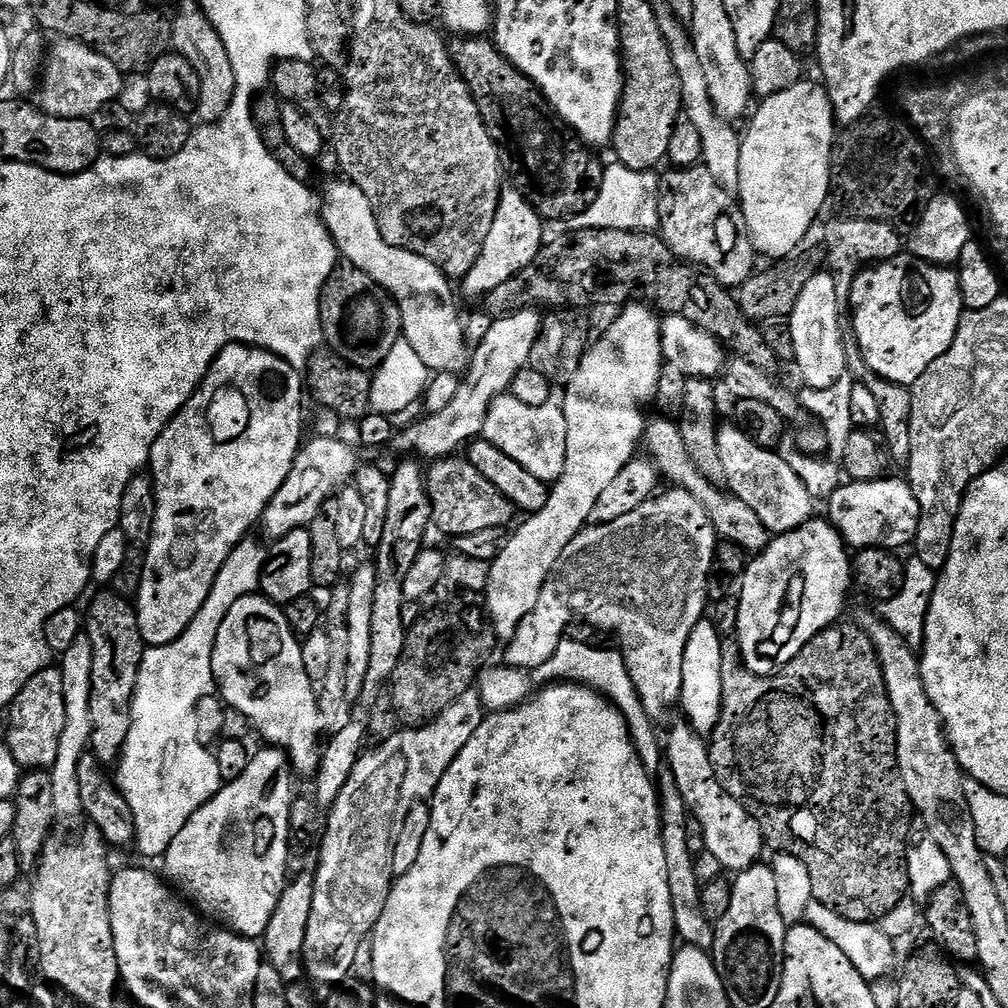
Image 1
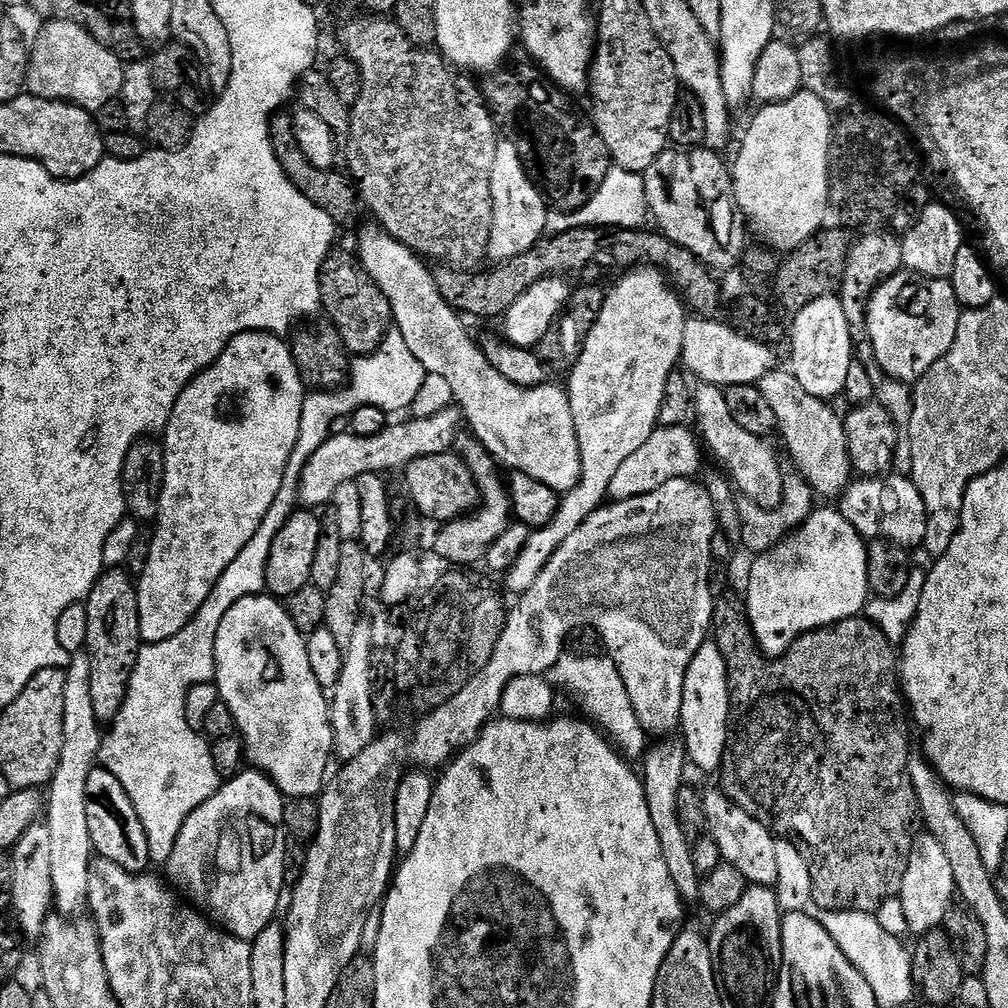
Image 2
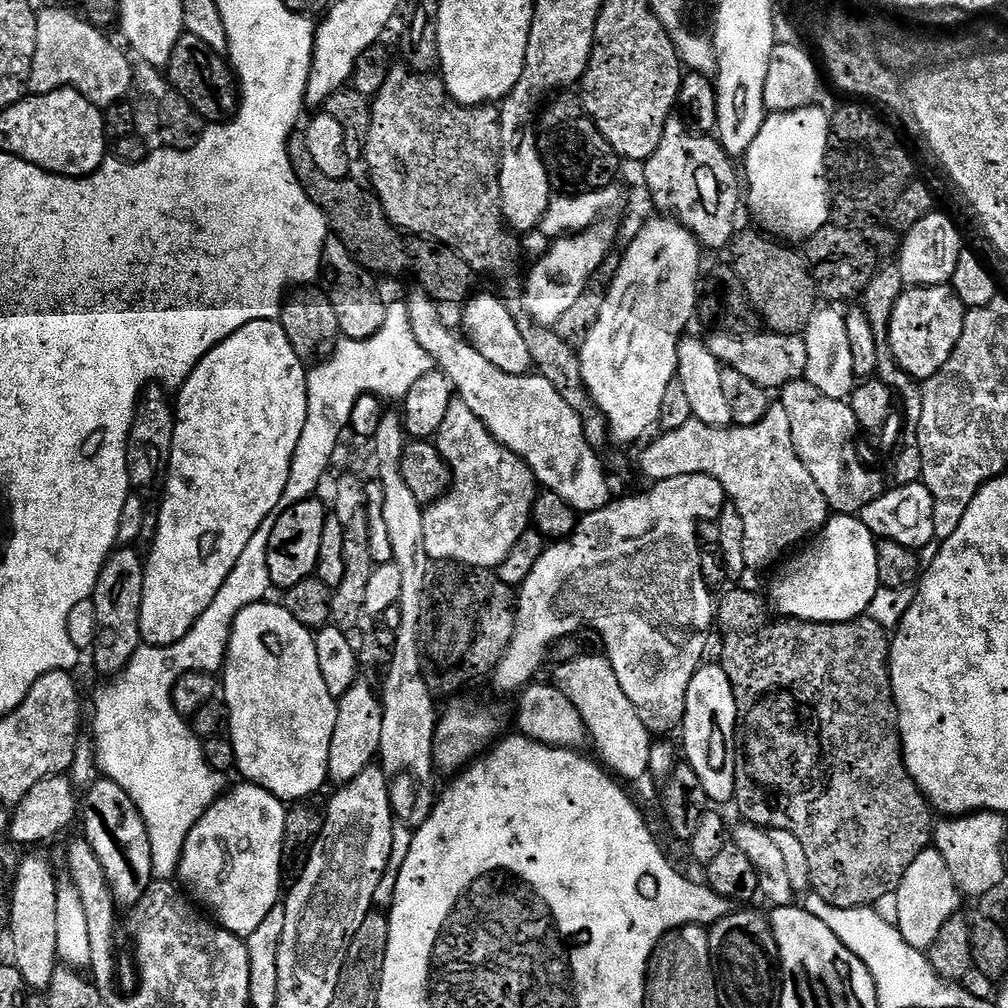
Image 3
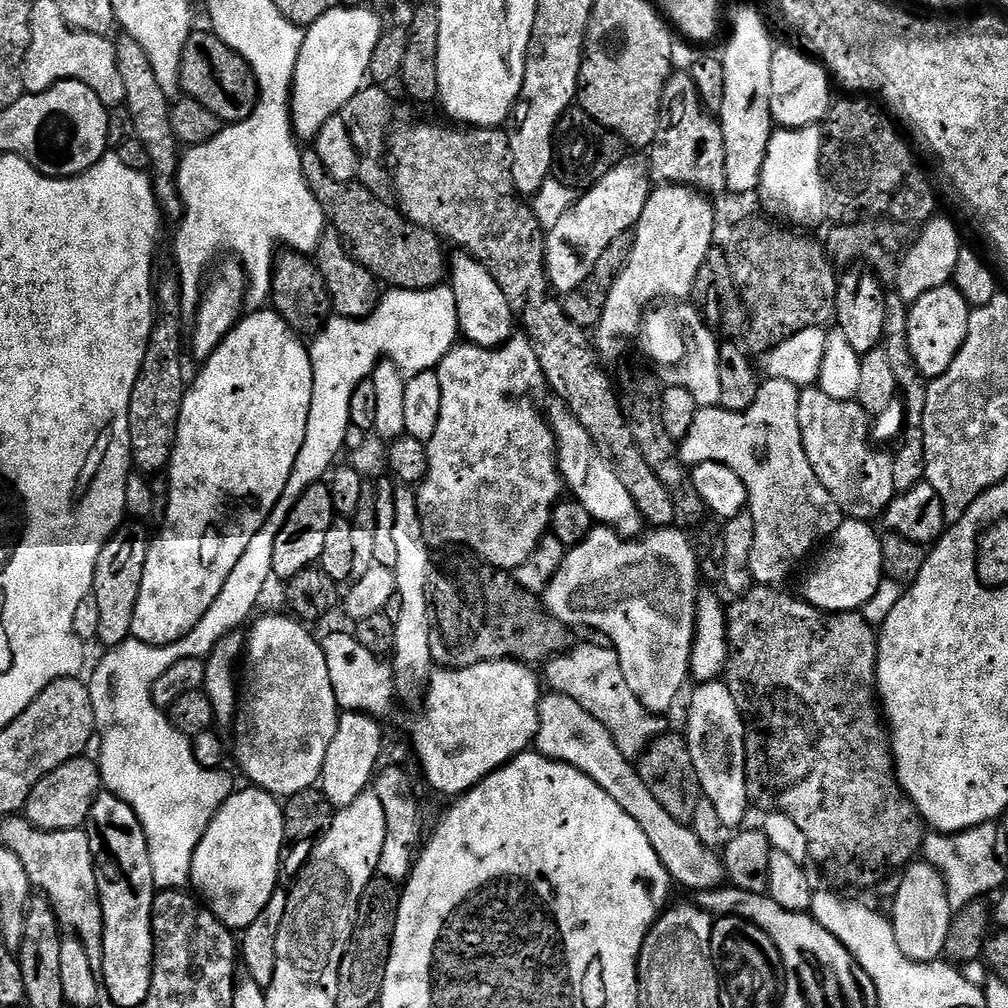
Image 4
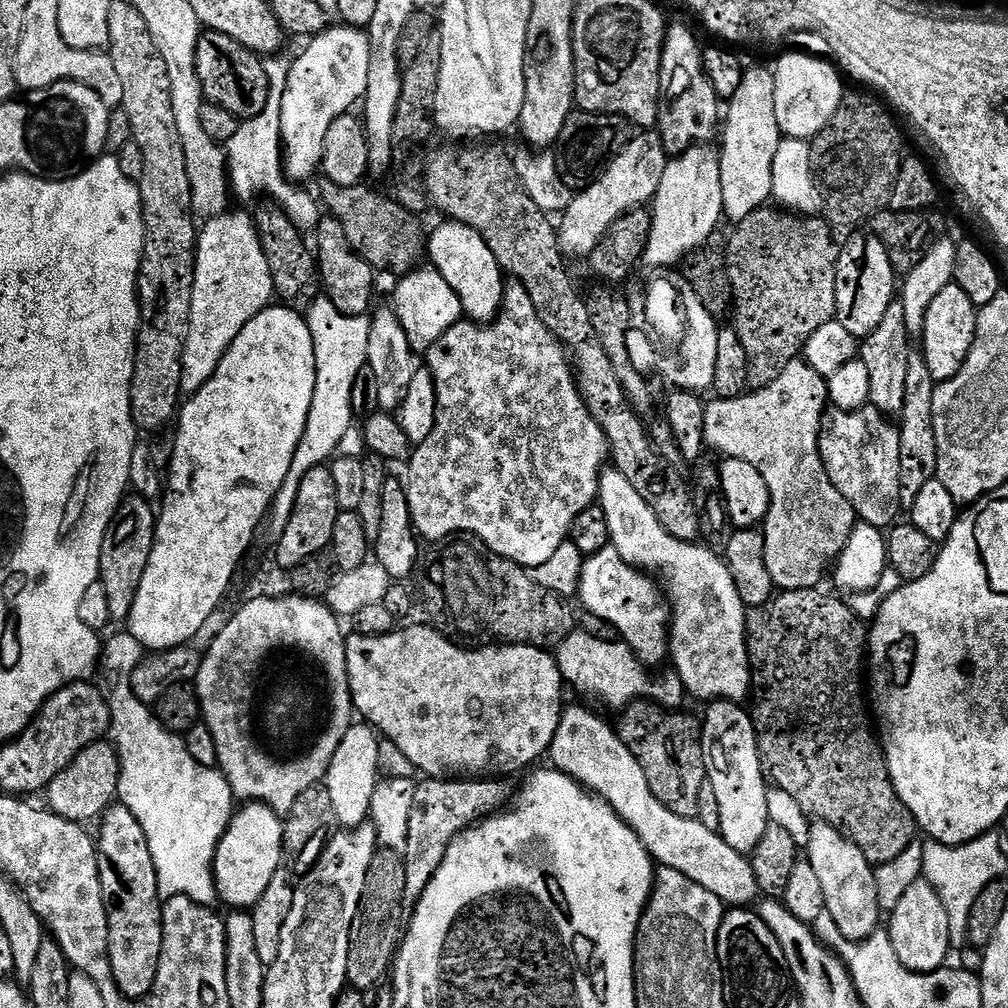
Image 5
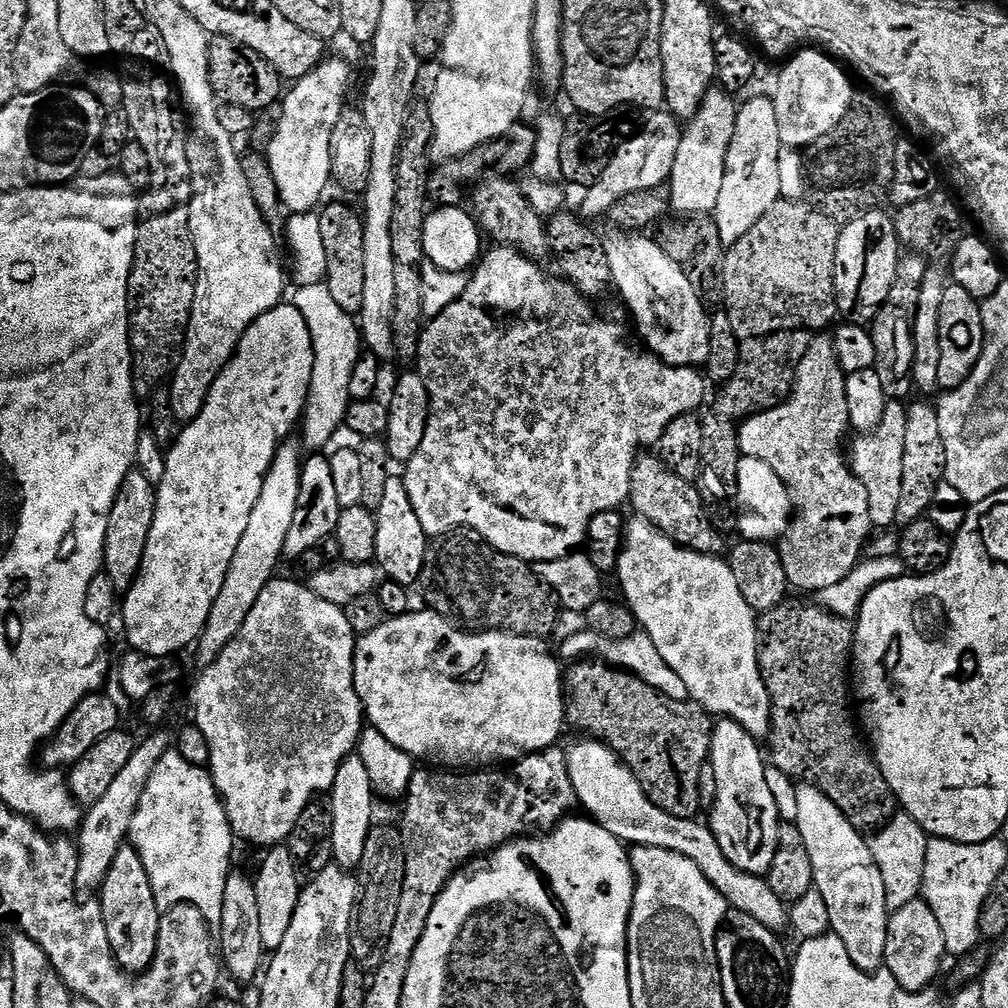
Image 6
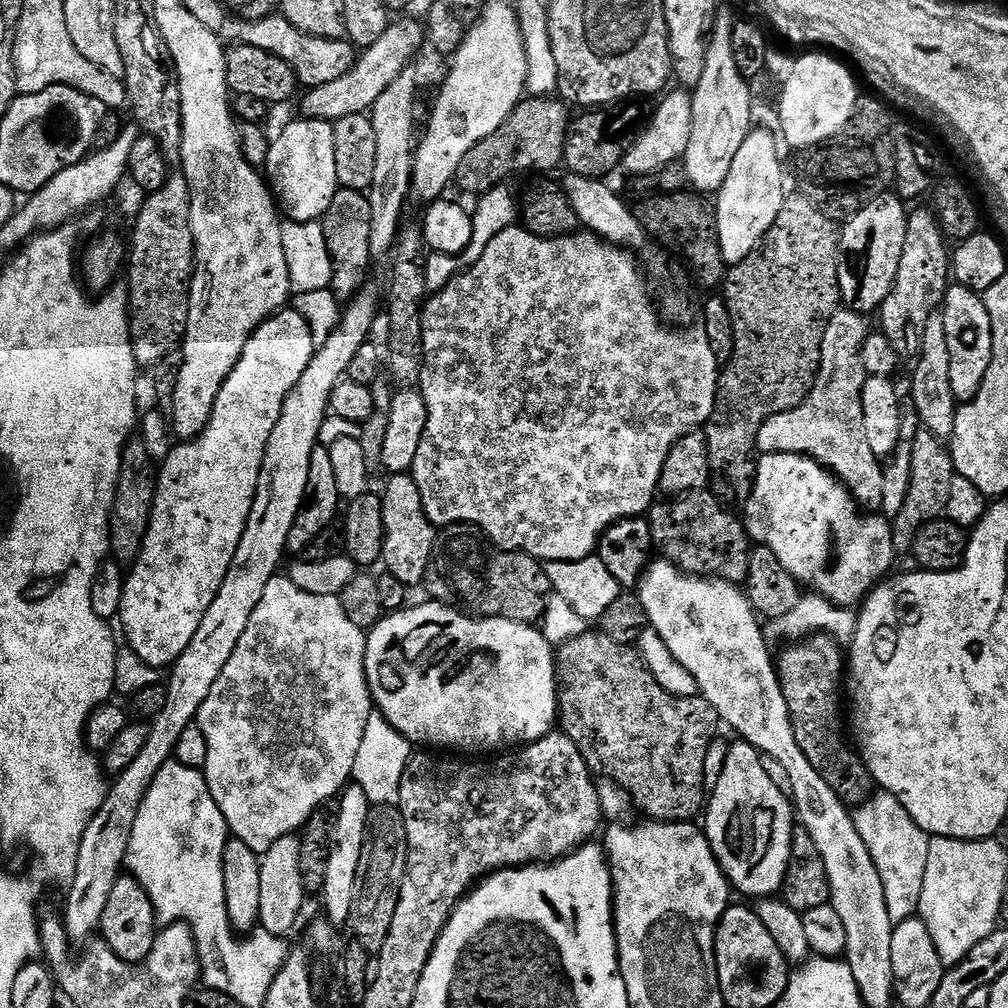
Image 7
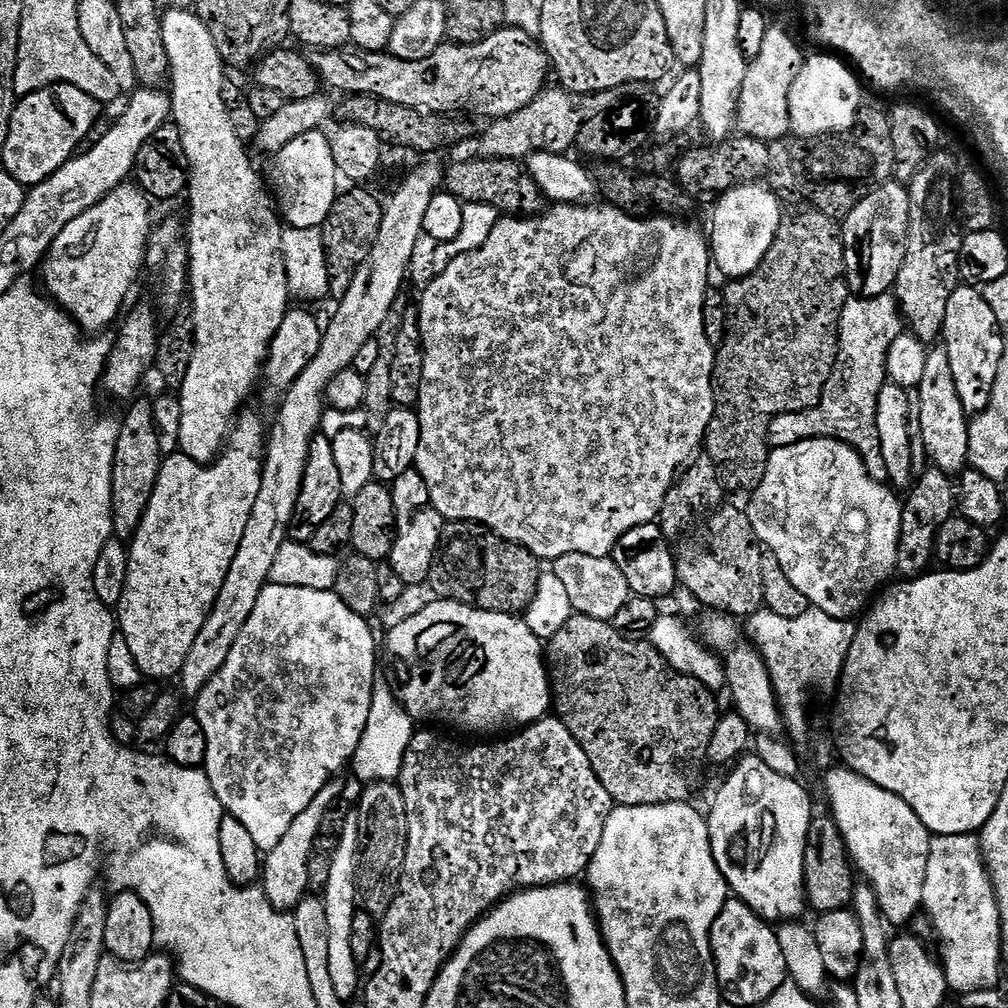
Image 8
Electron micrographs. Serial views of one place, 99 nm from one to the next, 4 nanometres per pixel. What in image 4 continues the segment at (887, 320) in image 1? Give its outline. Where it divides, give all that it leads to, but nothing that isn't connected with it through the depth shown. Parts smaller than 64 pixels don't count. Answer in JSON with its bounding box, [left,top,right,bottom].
[907,283,969,376]

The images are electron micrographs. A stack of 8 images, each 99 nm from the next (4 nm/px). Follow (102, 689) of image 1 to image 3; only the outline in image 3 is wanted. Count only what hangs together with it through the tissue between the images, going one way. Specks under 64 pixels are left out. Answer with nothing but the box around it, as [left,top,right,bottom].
[90,546,145,678]

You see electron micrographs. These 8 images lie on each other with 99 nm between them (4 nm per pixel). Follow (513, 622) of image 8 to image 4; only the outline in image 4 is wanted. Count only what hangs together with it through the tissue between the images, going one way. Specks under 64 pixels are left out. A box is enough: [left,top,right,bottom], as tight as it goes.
[323,631,542,798]

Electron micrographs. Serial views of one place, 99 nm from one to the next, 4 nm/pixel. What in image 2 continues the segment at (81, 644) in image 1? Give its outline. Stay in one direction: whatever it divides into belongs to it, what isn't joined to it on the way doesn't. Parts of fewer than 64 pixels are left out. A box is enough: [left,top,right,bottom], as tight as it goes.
[46,651,102,918]

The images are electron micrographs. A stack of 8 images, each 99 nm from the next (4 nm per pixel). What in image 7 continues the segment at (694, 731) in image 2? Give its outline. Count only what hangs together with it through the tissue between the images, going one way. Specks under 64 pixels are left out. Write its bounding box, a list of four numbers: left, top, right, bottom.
[702,742,794,898]

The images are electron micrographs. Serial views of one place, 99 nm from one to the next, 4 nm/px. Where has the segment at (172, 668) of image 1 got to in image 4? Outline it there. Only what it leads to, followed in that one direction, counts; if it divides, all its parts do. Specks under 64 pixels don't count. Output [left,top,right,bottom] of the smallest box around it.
[87,490,299,890]

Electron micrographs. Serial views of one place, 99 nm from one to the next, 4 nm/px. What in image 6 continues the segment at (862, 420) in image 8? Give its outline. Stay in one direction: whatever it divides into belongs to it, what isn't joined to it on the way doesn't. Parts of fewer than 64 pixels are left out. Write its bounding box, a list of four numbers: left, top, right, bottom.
[738,334,874,594]

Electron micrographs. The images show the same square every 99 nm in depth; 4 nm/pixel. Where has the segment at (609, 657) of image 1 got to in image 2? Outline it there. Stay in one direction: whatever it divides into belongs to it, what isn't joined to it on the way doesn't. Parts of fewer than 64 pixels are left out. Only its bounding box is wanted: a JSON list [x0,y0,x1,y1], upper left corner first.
[546,654,650,761]

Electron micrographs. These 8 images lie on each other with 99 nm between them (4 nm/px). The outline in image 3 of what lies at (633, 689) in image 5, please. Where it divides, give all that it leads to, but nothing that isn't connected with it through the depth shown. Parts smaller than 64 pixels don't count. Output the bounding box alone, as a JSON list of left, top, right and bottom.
[554,654,654,782]

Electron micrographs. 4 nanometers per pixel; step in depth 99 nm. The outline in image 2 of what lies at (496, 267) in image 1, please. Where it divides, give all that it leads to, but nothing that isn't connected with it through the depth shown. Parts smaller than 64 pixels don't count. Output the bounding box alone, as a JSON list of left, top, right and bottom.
[487,139,550,262]

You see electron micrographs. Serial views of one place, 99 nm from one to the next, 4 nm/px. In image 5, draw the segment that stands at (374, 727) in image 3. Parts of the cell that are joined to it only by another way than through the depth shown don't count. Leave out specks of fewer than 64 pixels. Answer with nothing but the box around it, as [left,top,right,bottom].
[326,722,382,829]

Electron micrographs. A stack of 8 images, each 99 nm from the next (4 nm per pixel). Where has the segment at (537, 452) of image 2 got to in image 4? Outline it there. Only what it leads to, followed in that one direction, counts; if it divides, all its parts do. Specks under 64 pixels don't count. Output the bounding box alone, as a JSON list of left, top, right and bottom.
[550,410,642,538]

